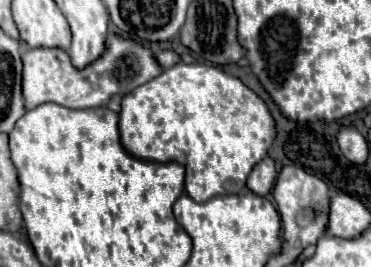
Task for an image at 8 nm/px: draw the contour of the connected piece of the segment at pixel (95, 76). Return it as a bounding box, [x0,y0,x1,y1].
[22,33,162,109]

